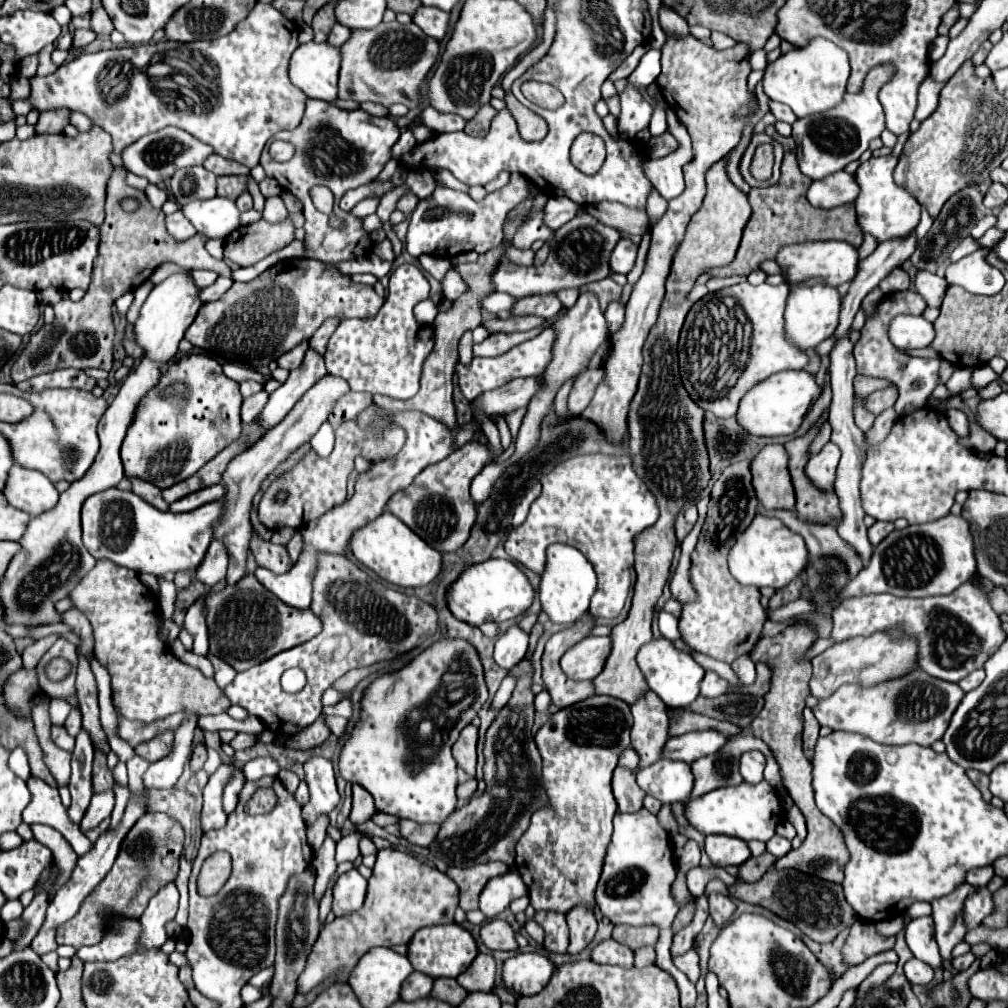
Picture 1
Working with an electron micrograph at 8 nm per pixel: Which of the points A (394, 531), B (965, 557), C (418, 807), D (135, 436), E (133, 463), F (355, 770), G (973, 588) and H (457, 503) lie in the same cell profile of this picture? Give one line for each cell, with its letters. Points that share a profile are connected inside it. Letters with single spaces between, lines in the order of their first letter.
A
B
C F
D E
G
H

